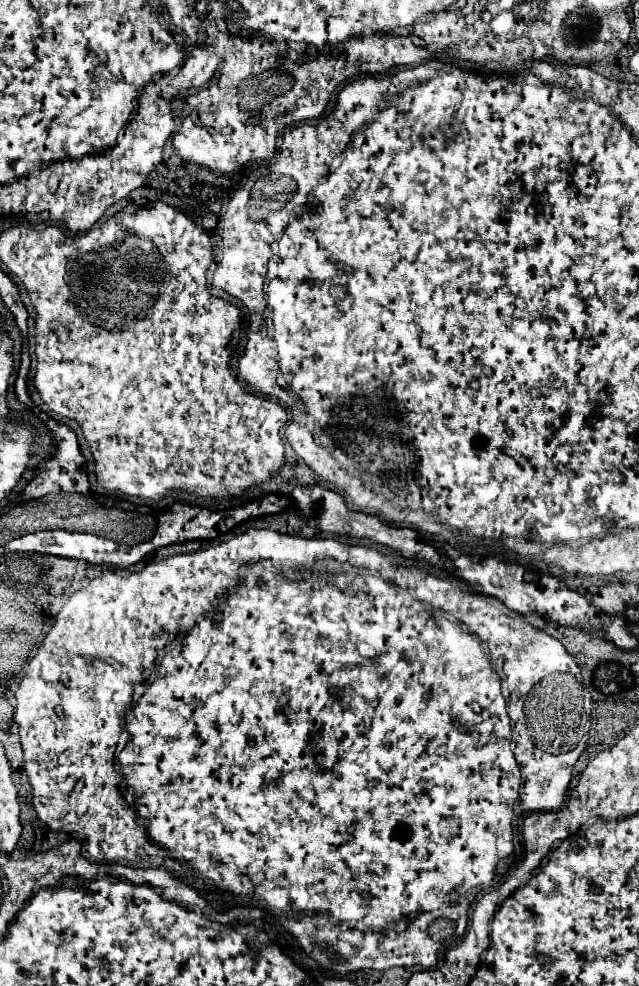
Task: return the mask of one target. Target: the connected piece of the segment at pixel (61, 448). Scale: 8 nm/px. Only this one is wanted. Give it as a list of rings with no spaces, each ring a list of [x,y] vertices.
[[[49,417],[45,421],[45,425],[57,439],[57,451],[55,451],[53,459],[49,459],[49,467],[51,467],[49,471],[53,471],[53,473],[49,473],[45,477],[51,477],[51,481],[55,481],[63,493],[89,493],[85,459],[79,451],[75,433],[69,427],[59,425],[57,421],[53,421]]]

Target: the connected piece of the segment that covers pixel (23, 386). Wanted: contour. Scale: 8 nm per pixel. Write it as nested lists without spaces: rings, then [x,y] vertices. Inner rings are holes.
[[[19,375],[19,377],[15,379],[15,395],[17,395],[19,401],[23,401],[27,407],[31,407],[31,399],[29,399],[29,395],[27,395],[27,377]]]

